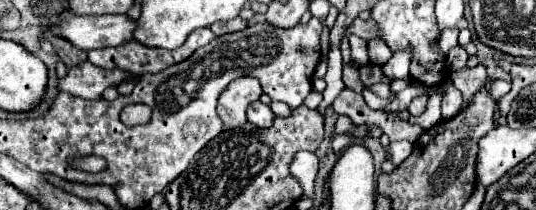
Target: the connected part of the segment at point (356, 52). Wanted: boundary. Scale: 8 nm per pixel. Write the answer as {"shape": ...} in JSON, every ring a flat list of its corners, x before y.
{"shape":[[350,35,348,39,351,48,351,60,361,65,367,65,369,63,367,43,355,35]]}

